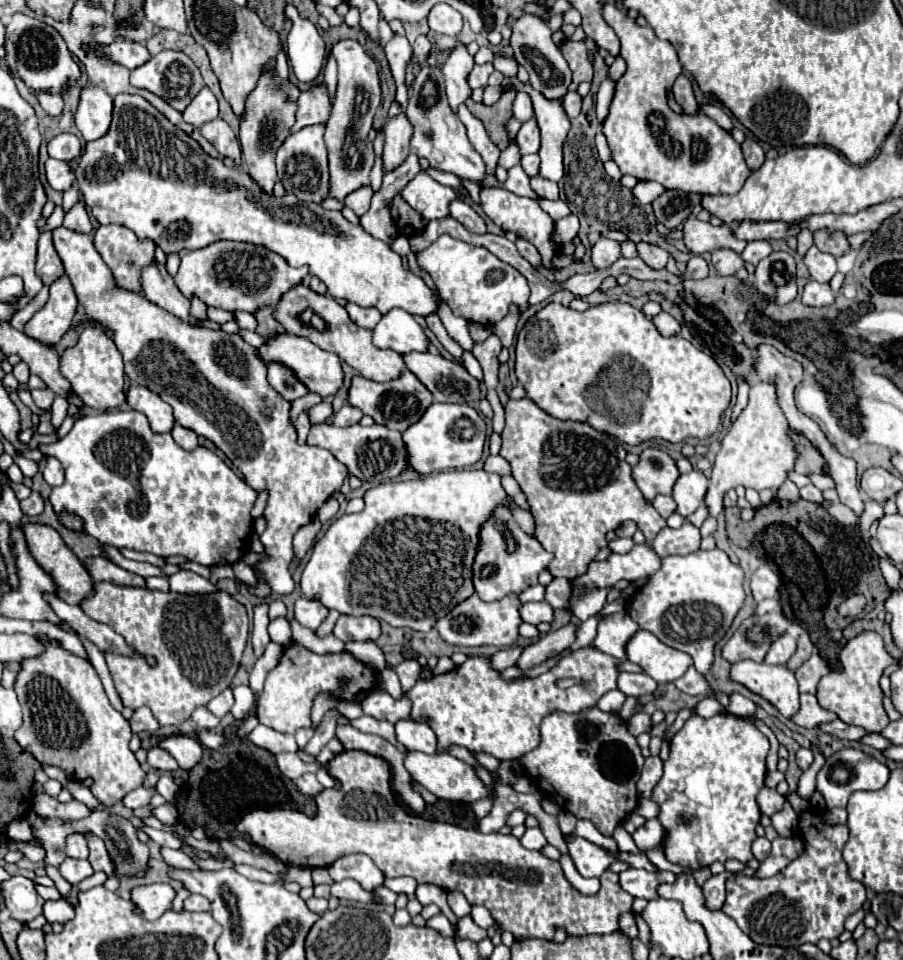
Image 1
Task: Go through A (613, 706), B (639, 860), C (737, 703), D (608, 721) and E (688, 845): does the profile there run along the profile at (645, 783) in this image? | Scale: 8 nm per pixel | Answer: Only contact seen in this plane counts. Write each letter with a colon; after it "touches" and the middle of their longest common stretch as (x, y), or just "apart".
A: apart
B: apart
C: apart
D: touches (639, 778)
E: touches (659, 780)

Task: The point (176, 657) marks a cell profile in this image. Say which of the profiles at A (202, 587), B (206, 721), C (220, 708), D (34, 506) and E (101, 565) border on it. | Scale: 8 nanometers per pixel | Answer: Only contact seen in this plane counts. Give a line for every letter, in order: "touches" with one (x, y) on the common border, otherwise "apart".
A: touches (192, 595)
B: touches (195, 708)
C: touches (217, 695)
D: apart
E: touches (120, 585)

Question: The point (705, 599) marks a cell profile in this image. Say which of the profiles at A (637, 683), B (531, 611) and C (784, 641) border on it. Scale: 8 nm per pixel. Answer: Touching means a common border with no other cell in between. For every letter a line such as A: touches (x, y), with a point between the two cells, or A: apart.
A: apart
B: apart
C: apart

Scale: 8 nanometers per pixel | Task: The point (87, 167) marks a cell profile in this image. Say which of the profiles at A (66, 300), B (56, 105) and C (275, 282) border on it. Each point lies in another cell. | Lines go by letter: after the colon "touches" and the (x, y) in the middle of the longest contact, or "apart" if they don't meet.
A: apart
B: apart
C: touches (256, 244)

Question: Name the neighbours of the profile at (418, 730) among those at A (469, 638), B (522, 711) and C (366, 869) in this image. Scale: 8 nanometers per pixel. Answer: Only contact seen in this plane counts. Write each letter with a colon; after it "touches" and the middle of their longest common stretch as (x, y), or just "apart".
A: apart
B: touches (435, 735)
C: apart

